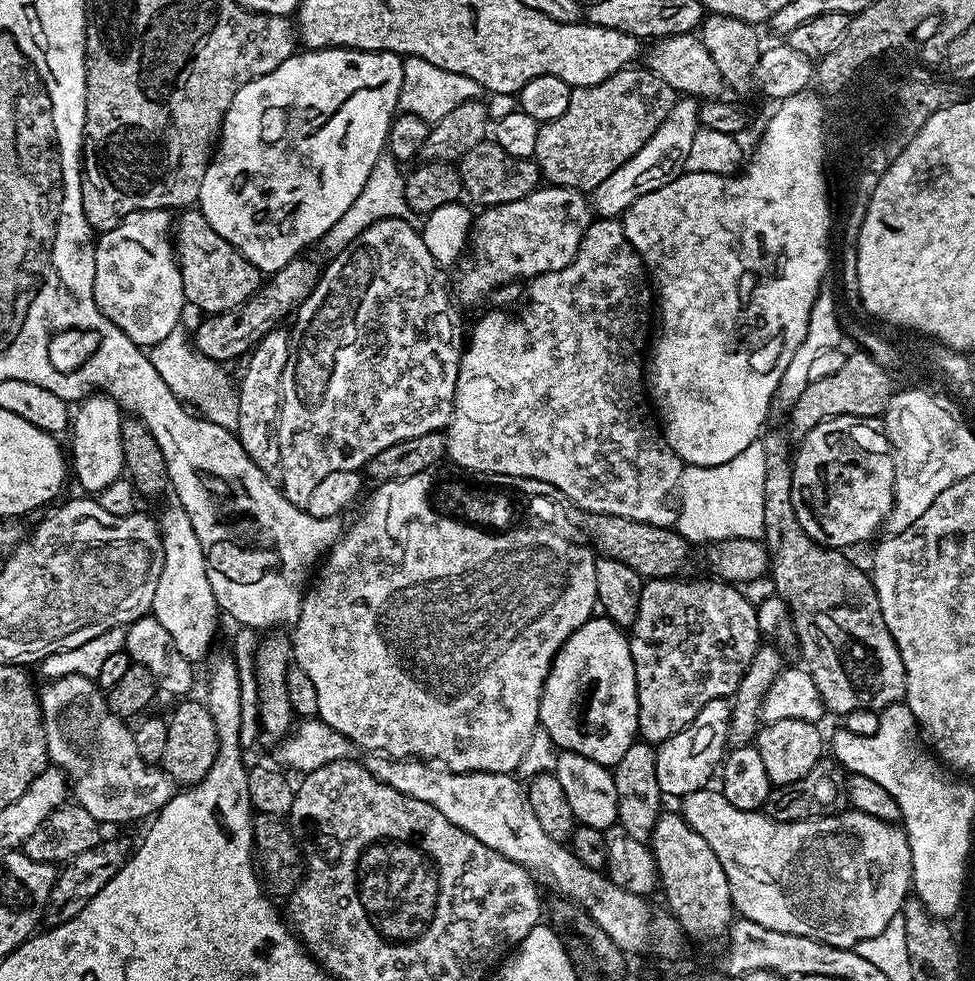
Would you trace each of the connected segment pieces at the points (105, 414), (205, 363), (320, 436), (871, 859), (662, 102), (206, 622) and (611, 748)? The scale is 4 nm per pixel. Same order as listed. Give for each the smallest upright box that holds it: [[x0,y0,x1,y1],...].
[[70,392,125,494],[148,325,238,431],[276,217,466,508],[682,787,912,949],[534,66,678,190],[151,506,218,662],[539,618,640,766]]

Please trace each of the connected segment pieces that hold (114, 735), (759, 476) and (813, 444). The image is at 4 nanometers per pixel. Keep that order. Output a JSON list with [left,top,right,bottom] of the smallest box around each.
[[38,676,174,825],[675,442,766,546],[792,416,894,550]]

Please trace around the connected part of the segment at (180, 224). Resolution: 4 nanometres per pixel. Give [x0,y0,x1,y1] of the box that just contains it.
[174,210,262,314]

